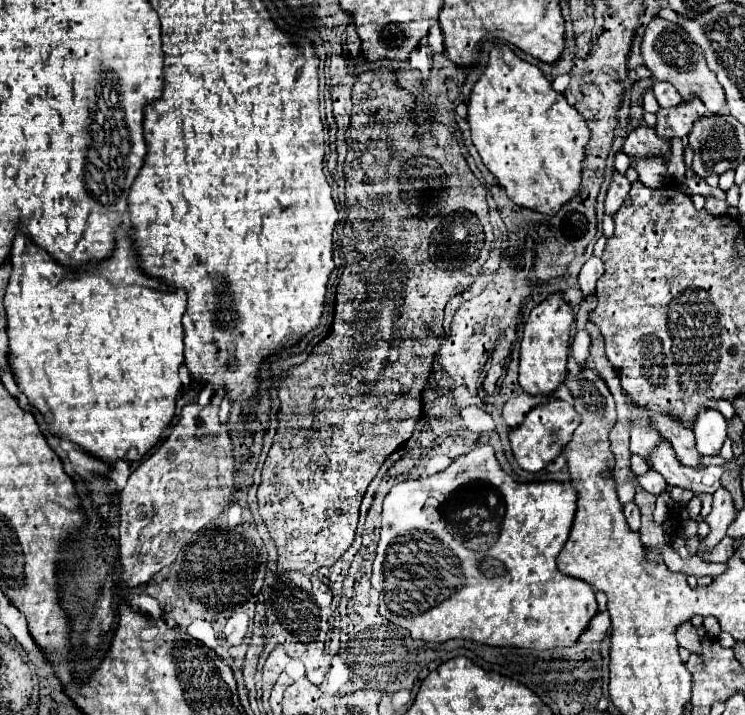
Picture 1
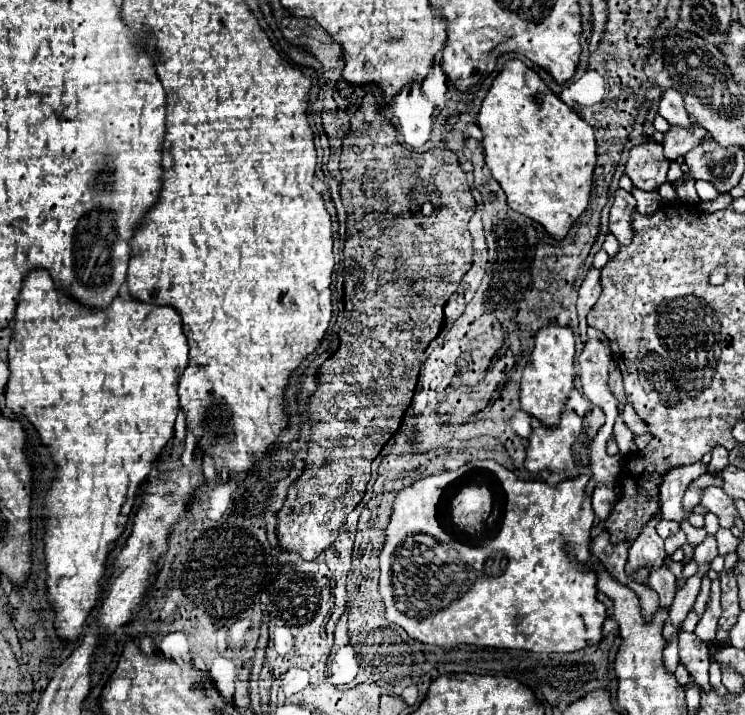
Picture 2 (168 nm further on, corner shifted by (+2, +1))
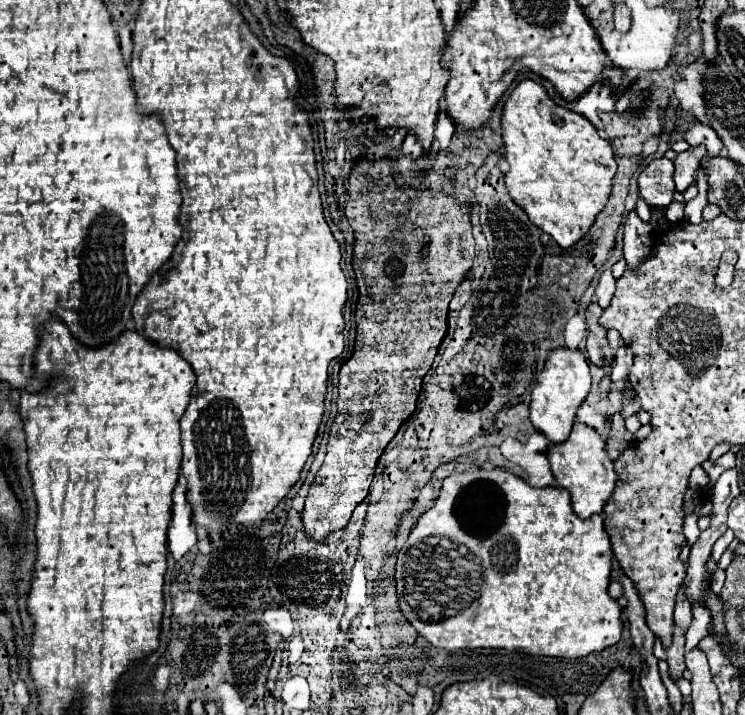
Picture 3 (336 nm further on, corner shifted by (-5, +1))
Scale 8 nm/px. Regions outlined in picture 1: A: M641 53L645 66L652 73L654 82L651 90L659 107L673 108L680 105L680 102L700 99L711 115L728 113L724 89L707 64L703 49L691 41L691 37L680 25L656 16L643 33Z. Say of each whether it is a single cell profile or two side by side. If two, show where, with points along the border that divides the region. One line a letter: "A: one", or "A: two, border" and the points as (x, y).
A: two, border (654, 80), (667, 81), (683, 101)

